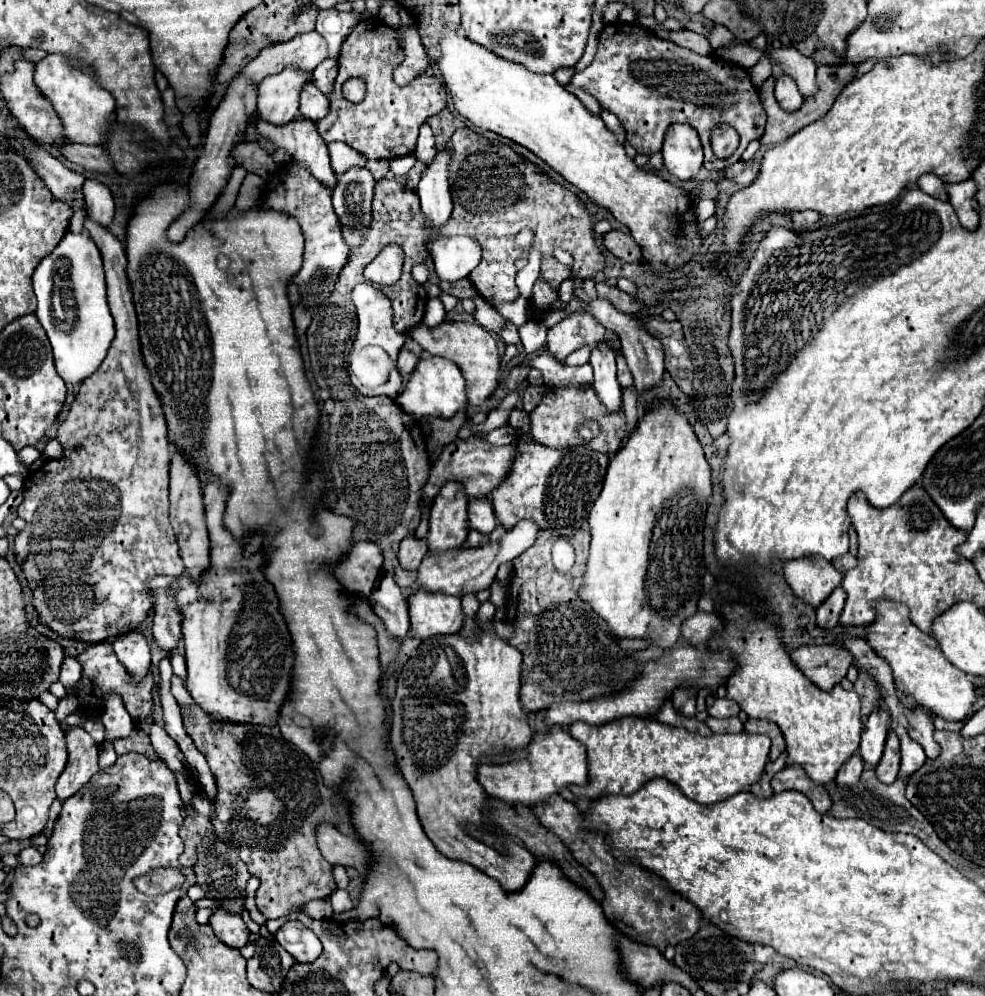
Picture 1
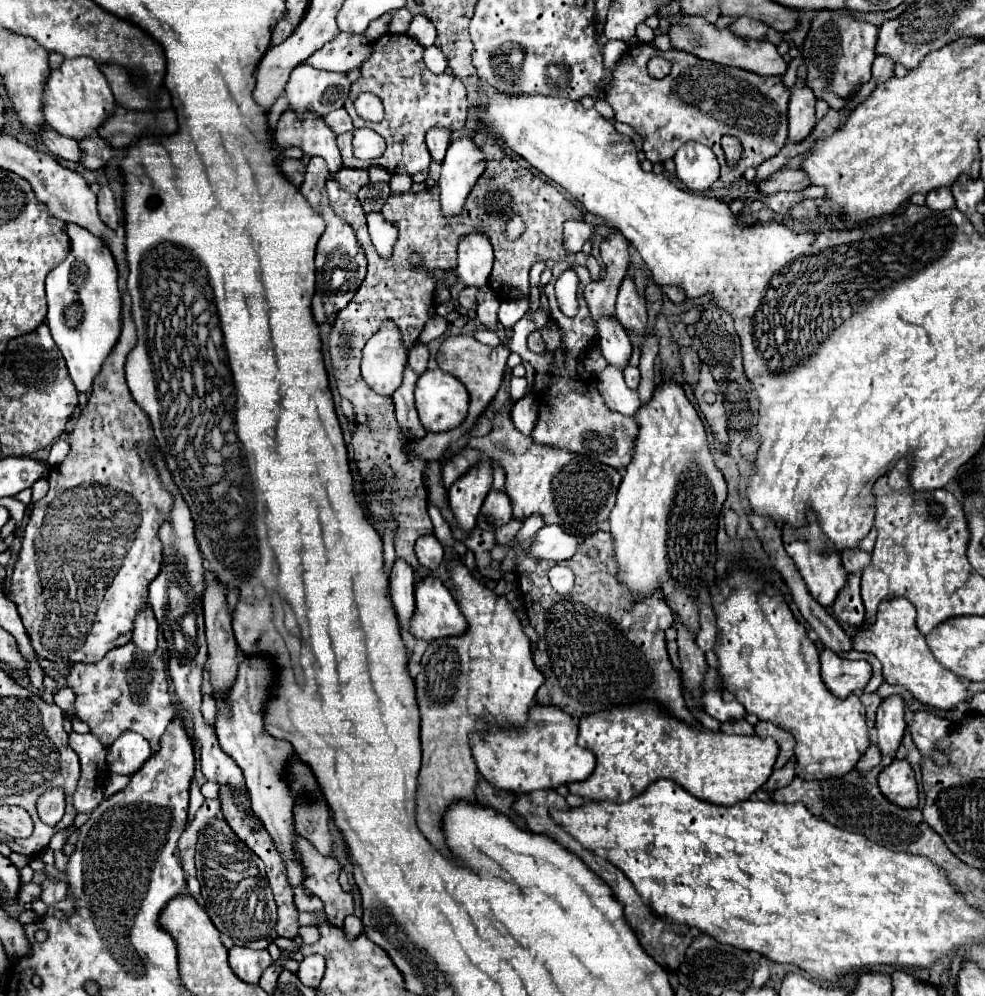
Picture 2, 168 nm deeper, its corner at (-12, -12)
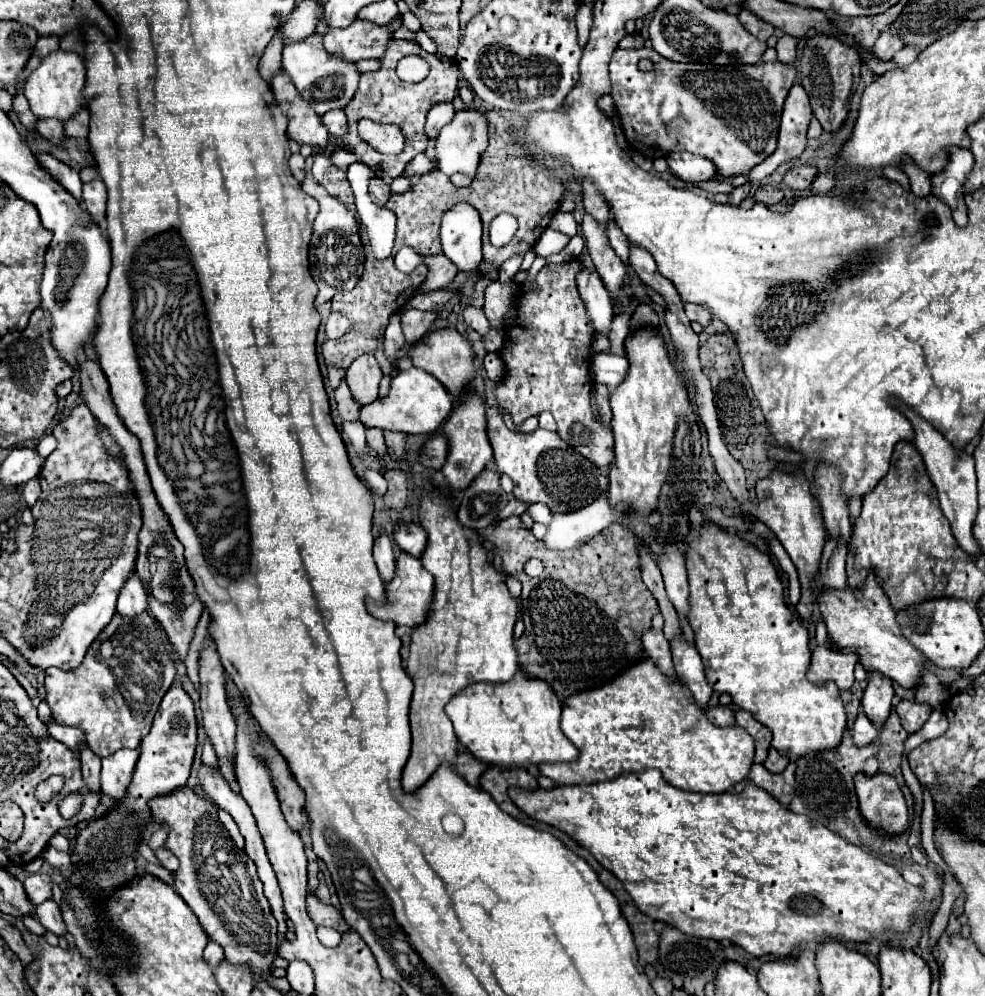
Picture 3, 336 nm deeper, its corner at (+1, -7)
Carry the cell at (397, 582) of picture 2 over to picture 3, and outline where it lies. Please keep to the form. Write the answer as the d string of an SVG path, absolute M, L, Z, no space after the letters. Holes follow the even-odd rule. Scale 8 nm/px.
M381 533L377 539L375 539L375 547L373 547L373 555L375 555L375 563L377 563L377 569L381 573L381 579L387 583L393 579L393 571L395 571L395 553L393 553L393 545L391 545L391 539Z

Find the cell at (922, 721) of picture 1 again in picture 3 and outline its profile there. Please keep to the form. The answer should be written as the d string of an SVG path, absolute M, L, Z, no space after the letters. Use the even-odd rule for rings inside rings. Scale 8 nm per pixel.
M903 699L895 707L895 711L907 733L917 733L931 715L931 707L927 703L917 703L917 701L907 701L907 699Z

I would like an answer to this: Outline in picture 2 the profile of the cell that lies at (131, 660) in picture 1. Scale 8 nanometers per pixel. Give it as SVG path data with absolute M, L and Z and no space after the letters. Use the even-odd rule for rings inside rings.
M146 610L146 614L140 614L134 620L134 646L136 652L142 654L154 654L156 652L156 634L158 634L158 624L156 618L152 614L152 610Z

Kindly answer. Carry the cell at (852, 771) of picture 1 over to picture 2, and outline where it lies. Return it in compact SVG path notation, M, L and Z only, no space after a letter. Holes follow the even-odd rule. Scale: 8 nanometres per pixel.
M872 744L872 746L868 748L868 752L858 760L856 768L858 768L858 772L866 772L866 770L870 770L870 768L878 766L878 764L880 764L880 760L882 760L882 756L878 754L878 748Z

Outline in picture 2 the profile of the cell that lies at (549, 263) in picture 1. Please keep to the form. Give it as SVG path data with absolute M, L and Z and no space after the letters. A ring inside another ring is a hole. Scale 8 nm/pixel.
M556 262L554 268L552 268L552 280L544 288L544 294L548 296L548 302L550 302L552 320L558 324L558 328L564 334L564 346L554 352L556 366L550 374L550 388L546 390L546 396L540 402L538 422L536 422L536 428L532 432L532 438L538 444L560 448L560 450L566 450L566 452L592 456L592 458L598 458L600 462L606 462L608 466L614 466L616 470L624 470L632 462L634 442L636 442L640 426L638 426L634 416L624 416L620 412L612 412L604 404L602 396L598 394L596 380L590 378L582 370L584 368L582 358L592 344L590 338L594 338L594 322L590 322L590 312L588 312L586 302L582 298L582 290L590 280L592 280L590 272L584 266L572 266L568 262ZM568 268L572 268L580 278L580 284L578 284L578 314L574 318L568 318L568 316L562 314L562 310L558 308L558 302L556 302L556 294L554 294L556 278Z

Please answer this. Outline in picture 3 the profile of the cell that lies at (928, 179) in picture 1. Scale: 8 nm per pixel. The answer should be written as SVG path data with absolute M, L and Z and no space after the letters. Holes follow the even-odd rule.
M913 161L903 163L903 171L905 171L905 175L907 175L909 181L911 181L911 191L913 191L917 197L925 197L925 195L931 193L929 175L927 175L925 171L921 171Z

